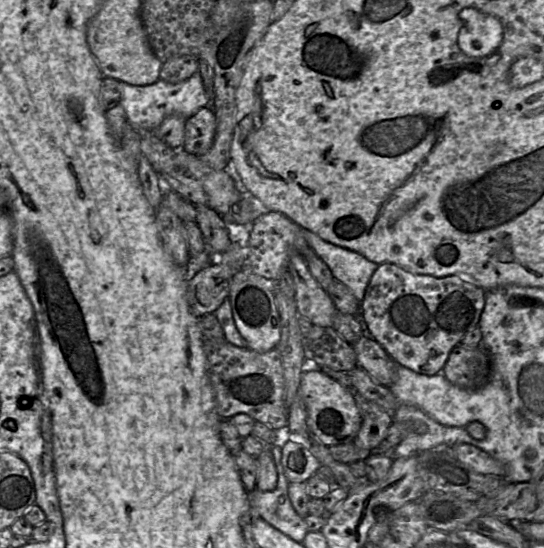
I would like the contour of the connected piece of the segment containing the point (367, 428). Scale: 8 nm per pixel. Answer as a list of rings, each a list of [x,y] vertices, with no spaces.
[[[355,394],[355,402],[361,415],[361,426],[353,443],[365,448],[378,447],[386,436],[393,418],[375,402]]]

